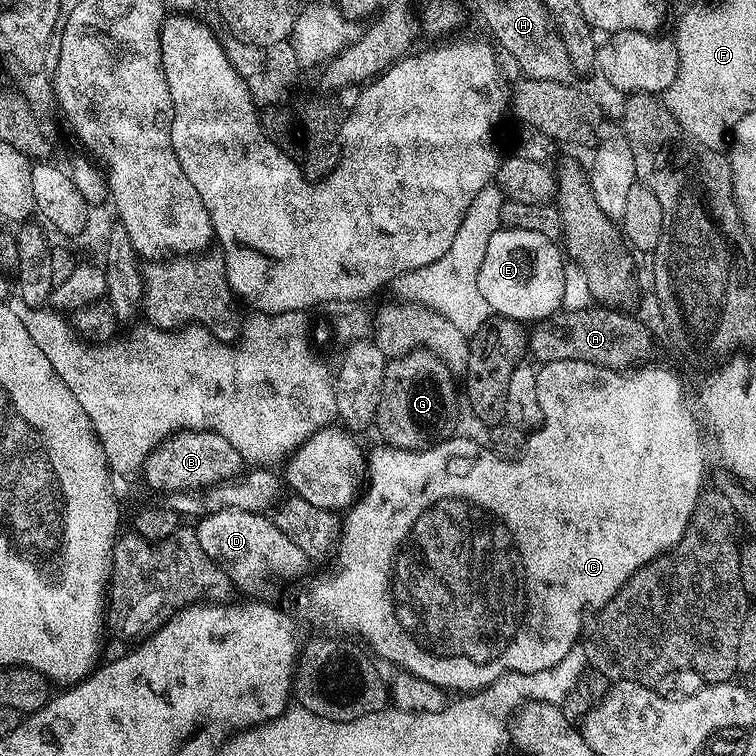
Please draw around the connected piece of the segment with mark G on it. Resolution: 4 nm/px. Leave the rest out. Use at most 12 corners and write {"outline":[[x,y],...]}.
{"outline":[[423,346],[389,359],[374,421],[389,448],[449,439],[454,374]]}

